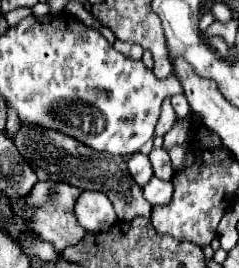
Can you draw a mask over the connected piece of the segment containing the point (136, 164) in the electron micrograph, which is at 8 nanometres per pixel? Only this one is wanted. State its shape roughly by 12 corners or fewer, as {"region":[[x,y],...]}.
{"region":[[133,154],[129,172],[139,186],[153,176],[149,158]]}

